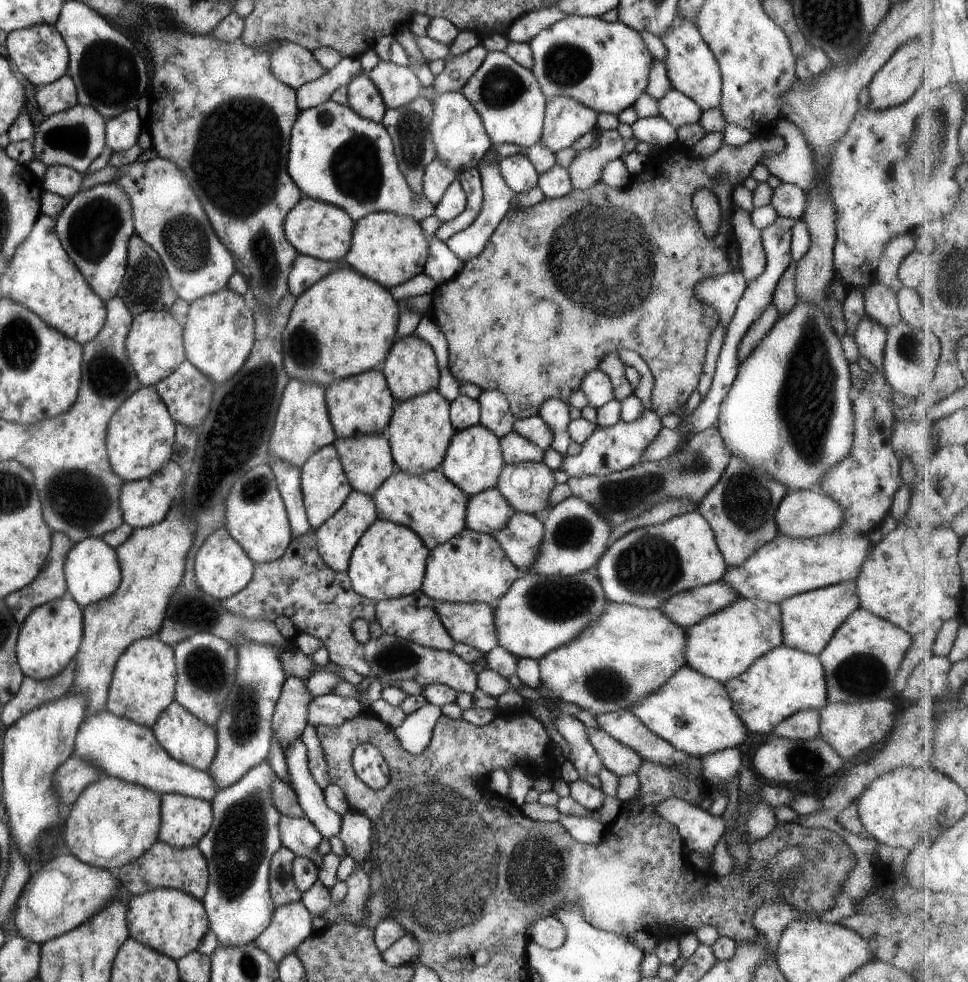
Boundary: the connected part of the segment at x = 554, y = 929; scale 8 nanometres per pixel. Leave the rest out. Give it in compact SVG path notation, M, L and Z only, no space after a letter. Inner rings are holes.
M552 915L537 919L529 929L530 943L536 943L548 951L560 949L567 940L567 927Z

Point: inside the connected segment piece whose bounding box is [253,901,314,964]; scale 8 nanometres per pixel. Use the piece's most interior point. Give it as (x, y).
(291, 923)

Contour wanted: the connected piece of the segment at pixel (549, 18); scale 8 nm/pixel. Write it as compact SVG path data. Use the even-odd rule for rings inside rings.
M552 6L532 10L512 24L506 37L516 43L528 43L540 30L550 27L565 16L563 11Z

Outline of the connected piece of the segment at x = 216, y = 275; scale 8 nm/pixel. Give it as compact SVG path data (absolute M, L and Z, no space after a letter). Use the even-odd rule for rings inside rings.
M160 156L146 162L134 161L132 164L126 164L126 166L120 166L117 169L120 176L118 176L118 180L114 181L114 184L128 196L128 200L132 204L135 233L148 246L152 246L158 252L158 256L168 271L176 295L191 303L201 296L226 288L228 281L237 271L234 256L216 236L216 231L213 230L212 223L200 202L200 198L192 190L184 172L172 161Z

